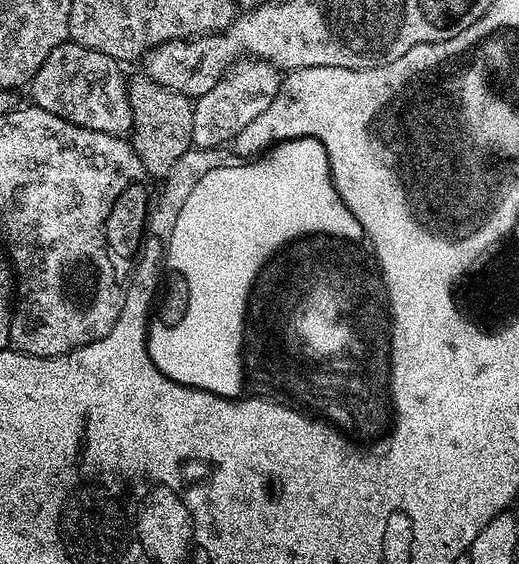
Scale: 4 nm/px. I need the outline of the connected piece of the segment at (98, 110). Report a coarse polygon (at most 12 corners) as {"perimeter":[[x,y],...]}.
{"perimeter":[[81,44],[50,50],[31,103],[127,137],[121,61]]}

